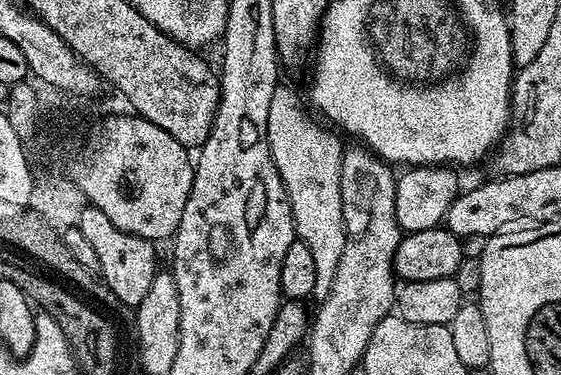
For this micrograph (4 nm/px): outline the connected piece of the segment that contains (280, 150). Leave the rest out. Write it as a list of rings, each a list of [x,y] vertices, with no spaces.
[[[278,85],[267,113],[267,141],[293,210],[296,238],[305,243],[307,249],[311,249],[311,257],[315,260],[313,295],[323,297],[331,289],[345,244],[343,201],[339,193],[343,143],[335,136],[328,135],[320,127],[322,124],[306,111],[301,108],[301,101],[291,88]]]

